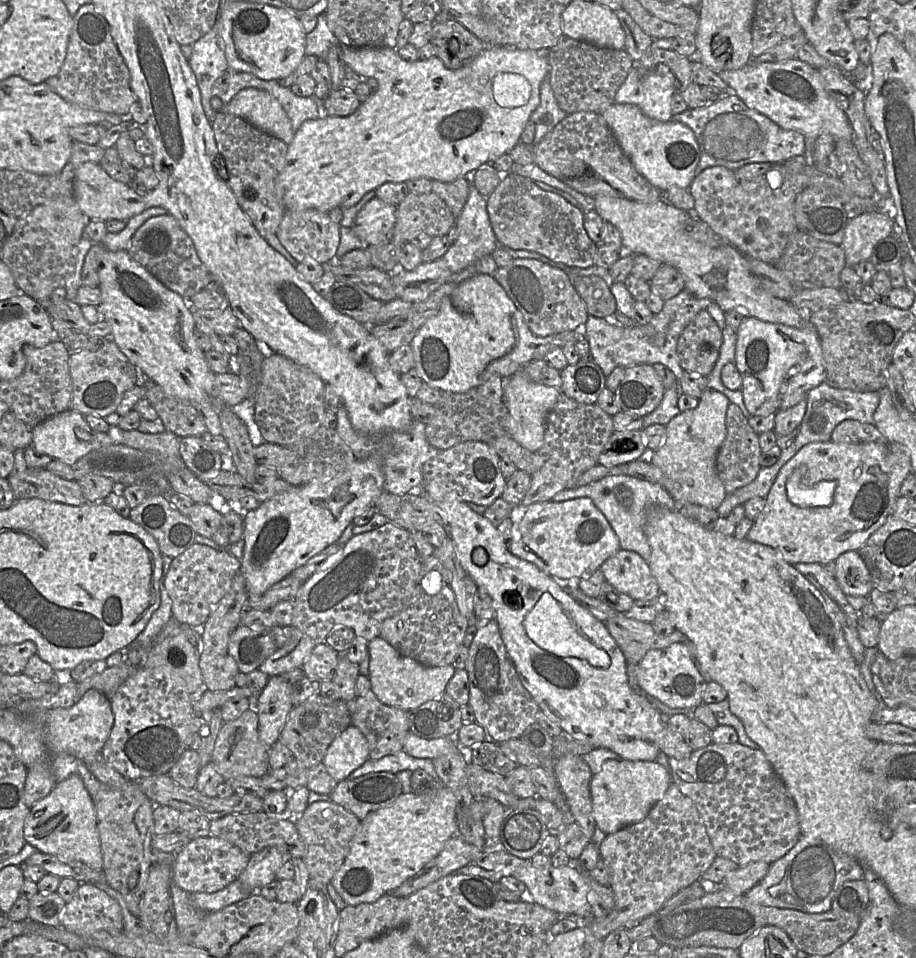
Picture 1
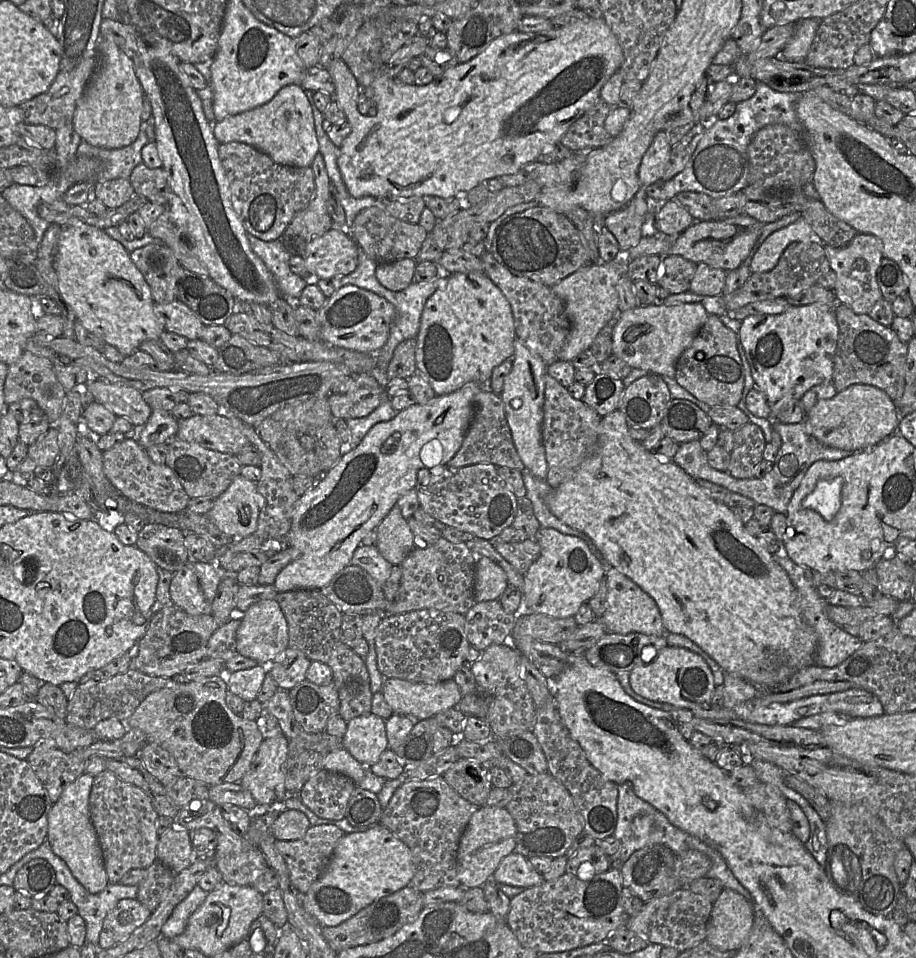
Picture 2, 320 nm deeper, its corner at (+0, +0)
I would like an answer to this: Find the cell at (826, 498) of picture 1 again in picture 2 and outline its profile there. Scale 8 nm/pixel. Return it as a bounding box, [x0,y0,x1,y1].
[803,477,842,521]

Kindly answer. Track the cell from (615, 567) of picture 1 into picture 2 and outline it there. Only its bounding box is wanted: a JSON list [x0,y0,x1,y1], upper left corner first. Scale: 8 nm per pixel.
[599,567,666,636]

